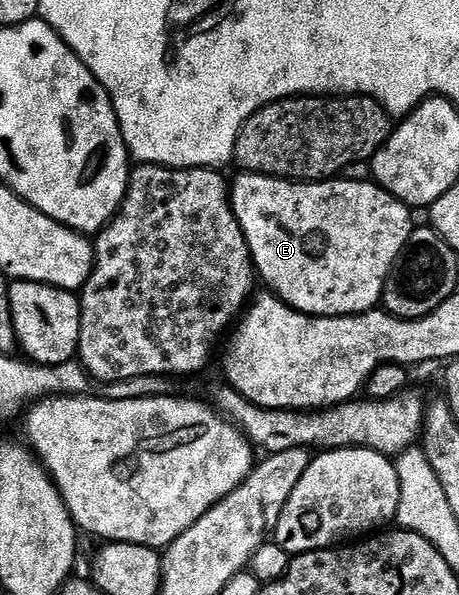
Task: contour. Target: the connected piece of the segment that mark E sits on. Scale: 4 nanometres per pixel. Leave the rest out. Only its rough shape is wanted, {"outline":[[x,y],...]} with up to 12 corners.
{"outline":[[241,174],[233,214],[277,299],[378,307],[413,233],[380,184]]}

